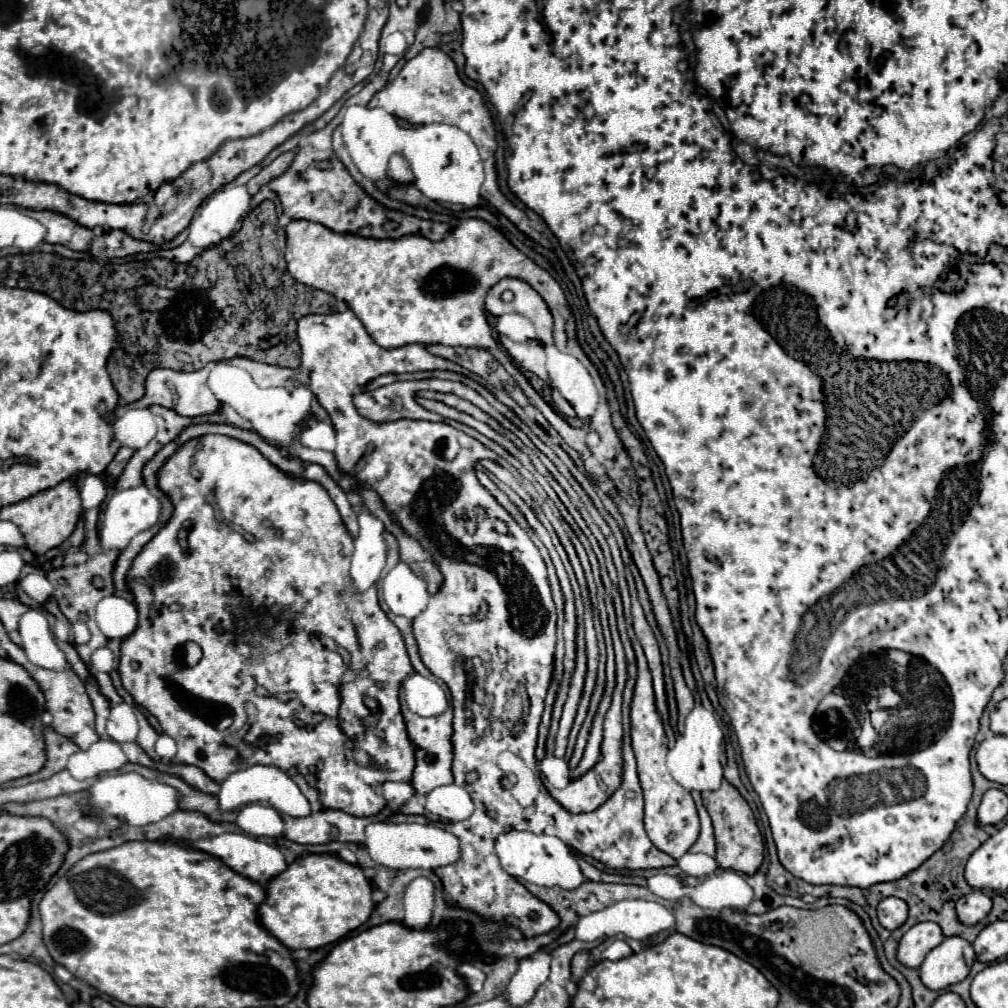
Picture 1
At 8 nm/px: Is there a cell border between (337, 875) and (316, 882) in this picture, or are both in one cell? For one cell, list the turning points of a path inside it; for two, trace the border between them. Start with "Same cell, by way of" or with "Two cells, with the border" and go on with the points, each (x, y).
Same cell, by way of (326, 876)

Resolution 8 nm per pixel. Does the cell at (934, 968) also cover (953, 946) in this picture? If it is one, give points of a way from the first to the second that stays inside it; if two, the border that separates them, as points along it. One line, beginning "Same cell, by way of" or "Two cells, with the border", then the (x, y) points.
Same cell, by way of (945, 956)

